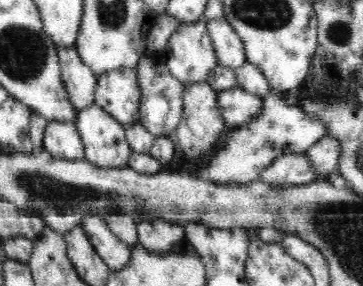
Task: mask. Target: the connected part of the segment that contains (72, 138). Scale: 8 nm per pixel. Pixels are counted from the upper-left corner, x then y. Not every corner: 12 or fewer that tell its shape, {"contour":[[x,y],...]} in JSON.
{"contour":[[50,121],[42,149],[56,158],[85,158],[77,127]]}

